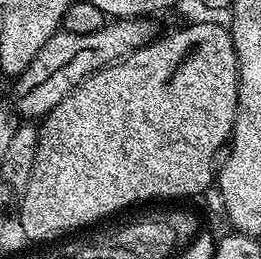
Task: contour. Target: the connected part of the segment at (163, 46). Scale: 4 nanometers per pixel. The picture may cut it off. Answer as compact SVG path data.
M196 22L193 26L184 26L165 38L155 40L134 51L121 62L94 72L82 84L78 84L59 104L44 115L38 129L38 152L34 160L34 168L30 172L30 180L22 192L24 197L24 230L32 234L33 238L44 238L44 234L55 234L61 230L64 235L64 226L71 226L74 232L83 231L101 220L115 215L117 212L127 211L135 207L135 202L148 204L151 198L188 198L191 194L203 195L214 182L214 167L221 153L220 145L227 143L232 137L236 109L238 108L238 60L234 52L232 35L227 25L219 26L216 22Z

